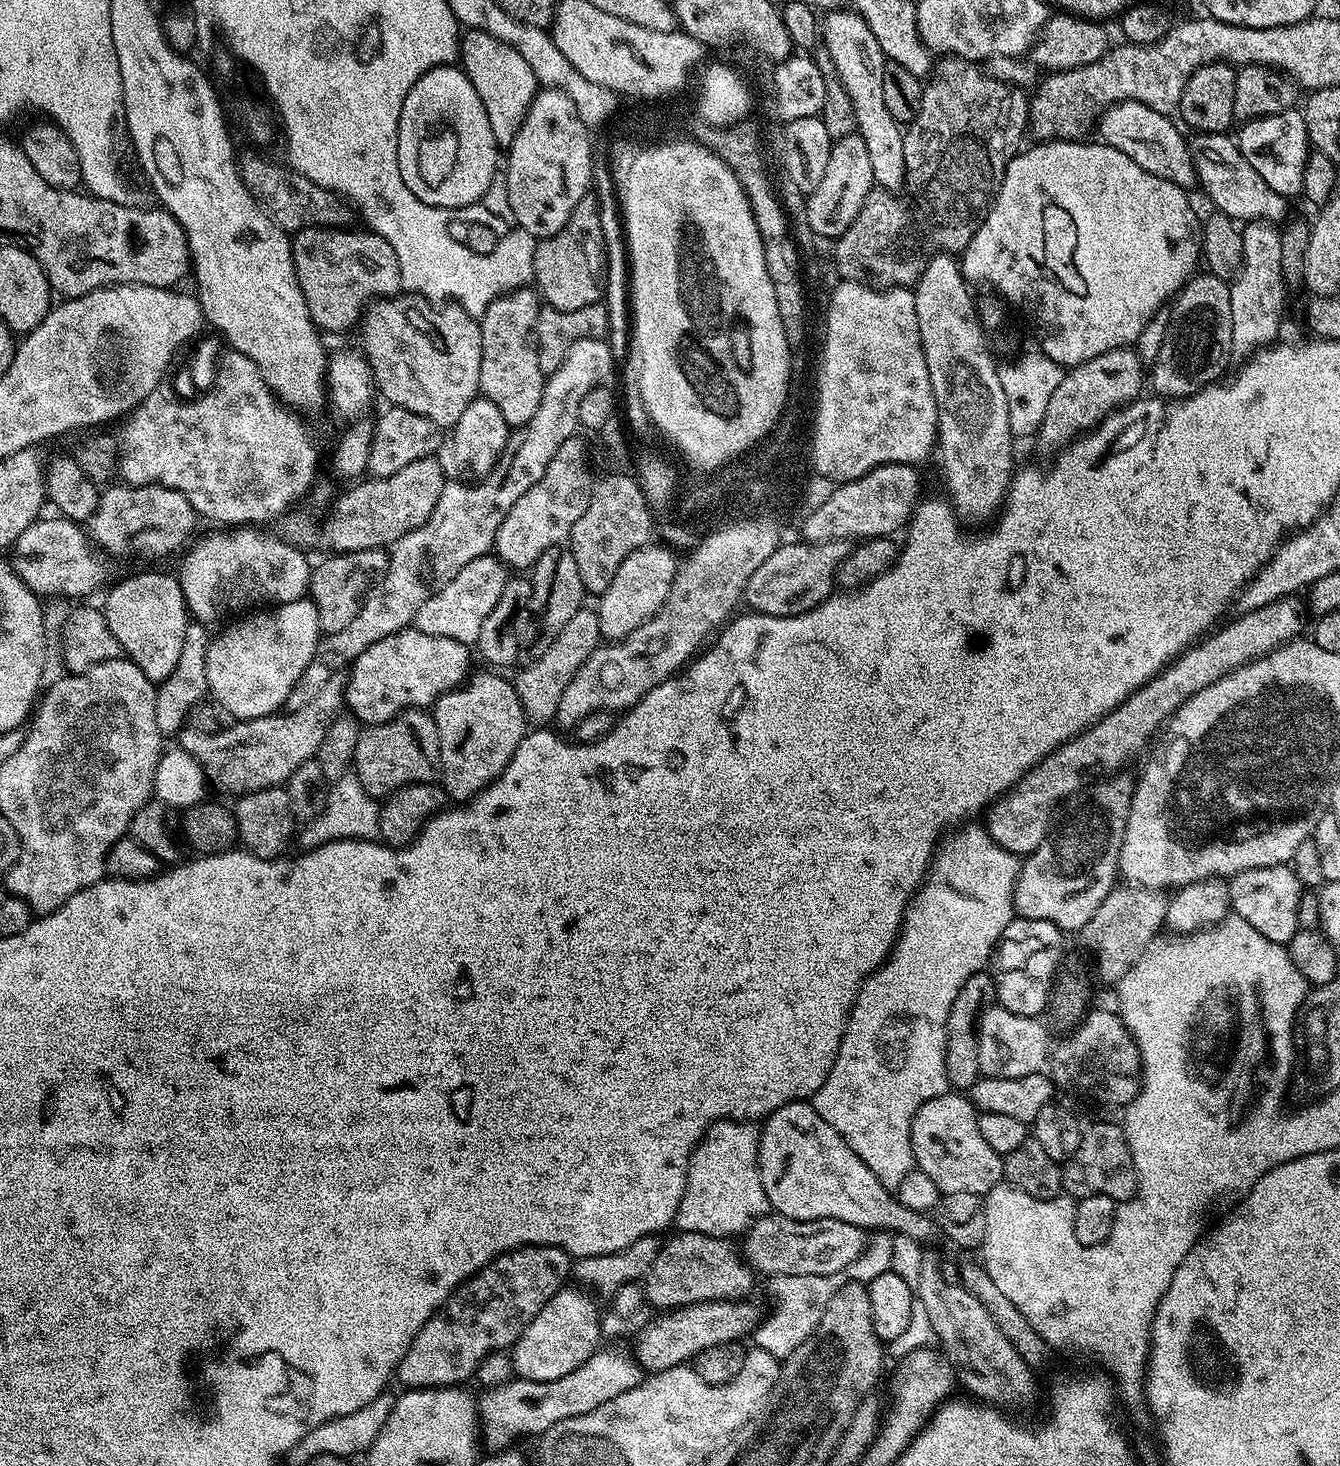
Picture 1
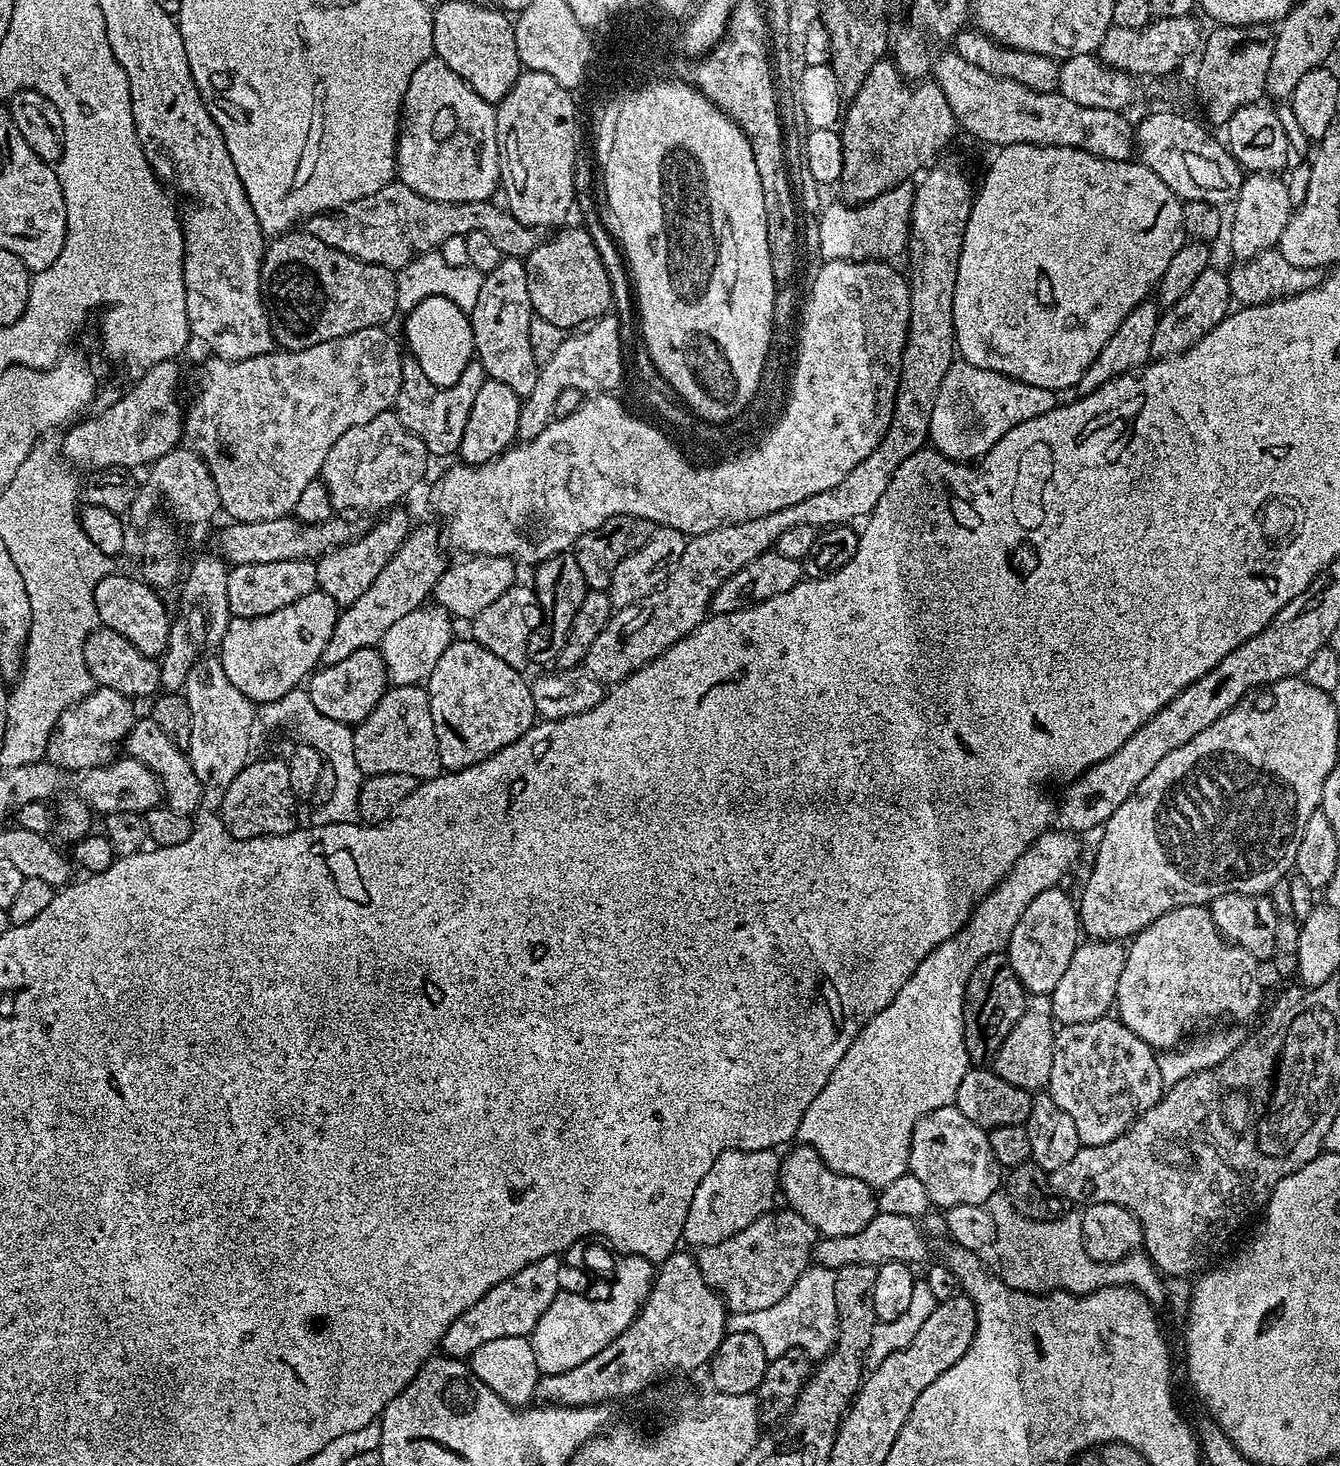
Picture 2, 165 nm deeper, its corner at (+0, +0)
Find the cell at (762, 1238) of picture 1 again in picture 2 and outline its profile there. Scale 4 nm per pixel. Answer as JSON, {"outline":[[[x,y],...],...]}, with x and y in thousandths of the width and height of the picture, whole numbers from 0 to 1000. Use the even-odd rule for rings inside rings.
{"outline":[[[654,826],[654,830],[643,839],[631,843],[616,843],[610,845],[609,851],[606,852],[606,859],[613,865],[625,866],[638,862],[658,863],[661,861],[673,861],[684,864],[686,859],[692,860],[693,847],[690,842],[690,838],[683,832],[674,830],[673,828],[661,828]]]}

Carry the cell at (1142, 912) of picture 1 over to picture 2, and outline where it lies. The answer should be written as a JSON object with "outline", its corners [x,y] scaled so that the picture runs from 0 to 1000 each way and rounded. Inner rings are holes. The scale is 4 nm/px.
{"outline":[[[834,642],[807,643],[804,645],[801,653],[796,659],[792,669],[783,677],[782,686],[785,694],[793,700],[805,697],[818,696],[826,692],[832,686],[834,669],[840,659],[841,649]]]}

